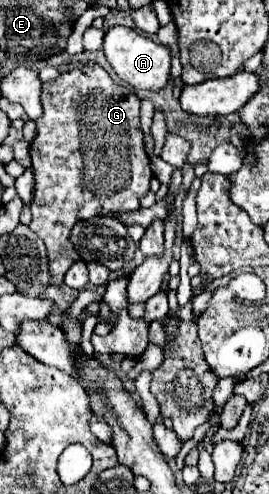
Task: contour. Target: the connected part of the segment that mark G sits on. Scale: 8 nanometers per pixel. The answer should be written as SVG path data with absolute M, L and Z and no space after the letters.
M86 63L82 67L70 69L62 73L56 81L42 85L42 105L44 115L36 121L38 135L30 143L32 171L36 179L34 199L32 199L32 221L30 229L44 241L48 251L48 271L50 283L60 285L64 281L66 271L74 261L78 261L78 253L68 243L70 227L80 219L90 219L100 211L136 211L140 207L140 199L150 189L150 159L144 151L144 135L140 129L140 99L128 87L118 85L108 71L98 63Z

